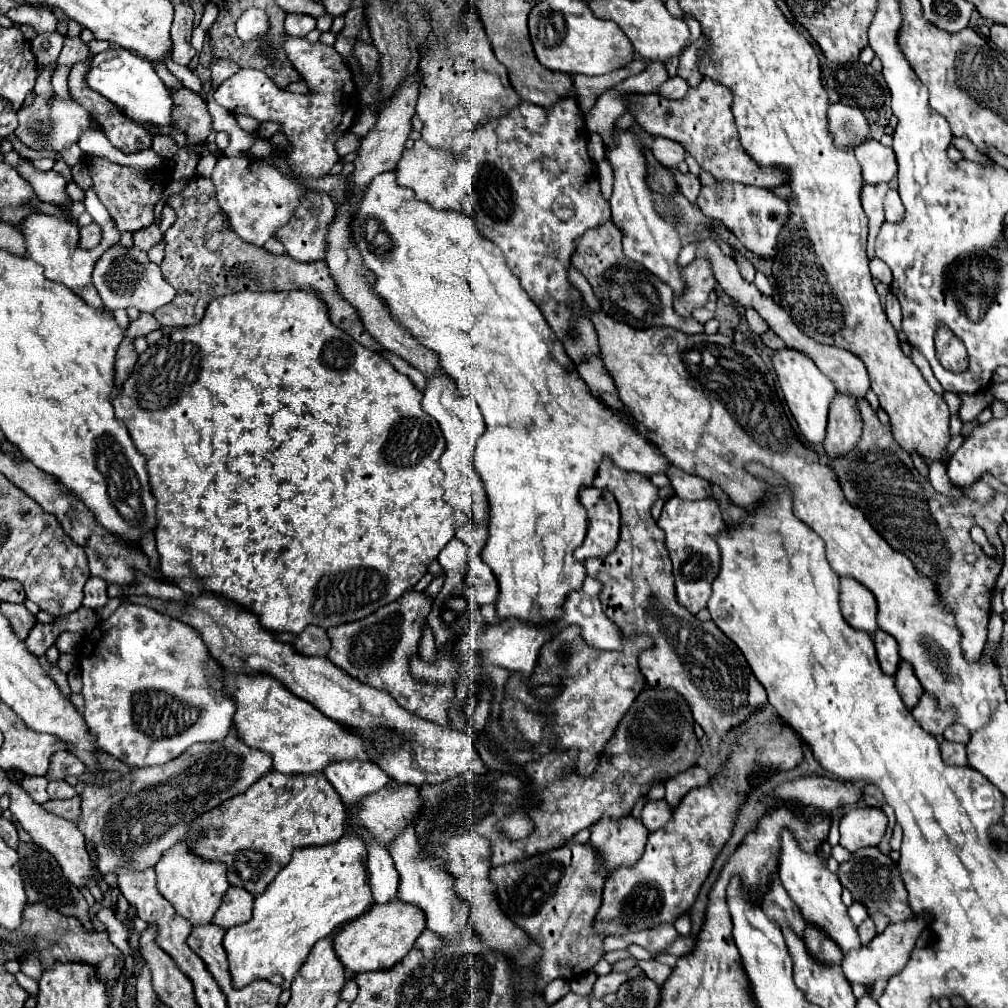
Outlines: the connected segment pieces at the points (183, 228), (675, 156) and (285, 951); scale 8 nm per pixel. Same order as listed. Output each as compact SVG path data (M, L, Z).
M193 177L191 183L171 195L167 203L175 209L177 219L165 233L165 259L163 259L163 277L173 285L175 297L169 305L155 311L155 319L167 327L187 327L197 325L207 305L223 295L239 293L239 291L319 291L327 309L329 319L337 321L337 327L345 333L353 335L353 339L373 351L381 351L383 347L365 331L353 307L341 299L333 279L329 279L327 267L323 261L299 263L289 255L271 255L263 247L253 247L233 235L225 213L221 211L215 199L215 187L211 179Z
M655 137L653 155L665 167L677 167L685 159L685 149L677 141L669 141L665 137Z
M349 831L331 845L295 849L291 863L287 863L277 879L255 897L253 917L225 933L223 945L229 955L233 985L243 987L253 979L269 979L279 973L284 978L281 988L289 989L293 977L319 939L325 939L341 923L361 917L375 905L365 857L365 841Z

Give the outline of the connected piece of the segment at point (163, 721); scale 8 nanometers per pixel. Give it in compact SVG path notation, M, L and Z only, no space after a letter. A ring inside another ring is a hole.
M125 599L97 631L97 641L85 643L79 653L83 669L81 693L85 699L85 721L109 755L131 767L151 767L179 757L193 743L213 743L227 737L235 703L223 691L223 673L217 661L189 625Z

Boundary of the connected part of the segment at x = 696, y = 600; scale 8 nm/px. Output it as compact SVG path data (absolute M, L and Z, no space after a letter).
M669 497L663 505L661 517L657 525L665 531L665 547L673 561L673 577L679 603L689 609L693 615L707 607L707 599L711 595L711 583L719 571L719 547L715 543L715 535L725 529L721 519L721 511L715 499L701 501L683 501L677 497Z

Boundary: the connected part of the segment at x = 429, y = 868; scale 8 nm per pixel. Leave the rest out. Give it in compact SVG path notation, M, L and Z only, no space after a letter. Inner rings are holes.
M409 827L401 833L399 839L393 839L389 847L395 867L399 871L399 899L411 905L417 905L427 915L427 929L443 939L459 939L461 931L467 927L467 909L469 905L455 895L453 877L445 871L443 863L421 853L421 845L415 837L415 831Z

